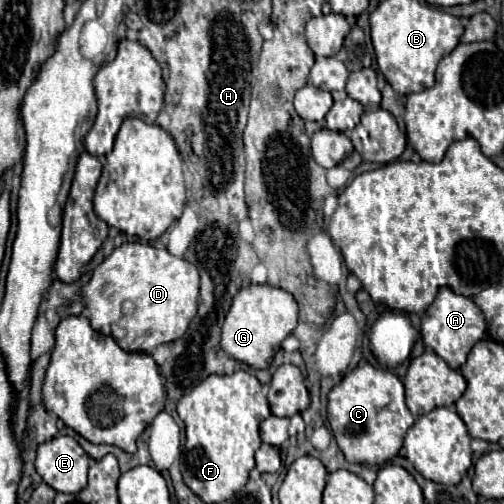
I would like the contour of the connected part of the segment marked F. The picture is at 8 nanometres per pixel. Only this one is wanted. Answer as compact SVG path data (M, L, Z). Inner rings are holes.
M235 371L233 375L209 375L189 395L177 403L177 413L185 423L185 447L181 453L181 475L185 485L203 501L219 503L231 499L249 479L249 471L255 467L253 453L259 449L259 423L271 415L267 397L261 391L263 385L247 371Z

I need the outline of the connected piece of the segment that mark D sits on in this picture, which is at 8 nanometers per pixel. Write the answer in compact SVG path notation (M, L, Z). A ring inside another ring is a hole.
M137 241L123 243L93 271L89 283L81 289L81 299L95 331L109 335L109 327L117 323L127 329L127 335L117 341L121 349L151 355L157 345L185 335L197 313L199 271L185 259L173 257L167 249ZM125 303L133 305L133 313L125 313Z

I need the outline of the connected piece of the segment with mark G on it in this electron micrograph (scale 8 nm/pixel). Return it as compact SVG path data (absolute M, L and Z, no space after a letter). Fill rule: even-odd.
M247 285L235 297L221 327L221 349L239 363L253 369L267 369L281 341L297 325L297 303L291 293L269 285Z

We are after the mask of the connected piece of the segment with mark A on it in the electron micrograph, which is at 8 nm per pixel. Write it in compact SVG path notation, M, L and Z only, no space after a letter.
M441 287L435 301L421 315L421 337L425 347L441 355L441 359L445 359L445 363L449 363L449 367L453 369L459 369L465 363L467 353L477 341L485 337L485 333L487 333L487 325L481 309L473 303L471 297L455 295L449 287Z

